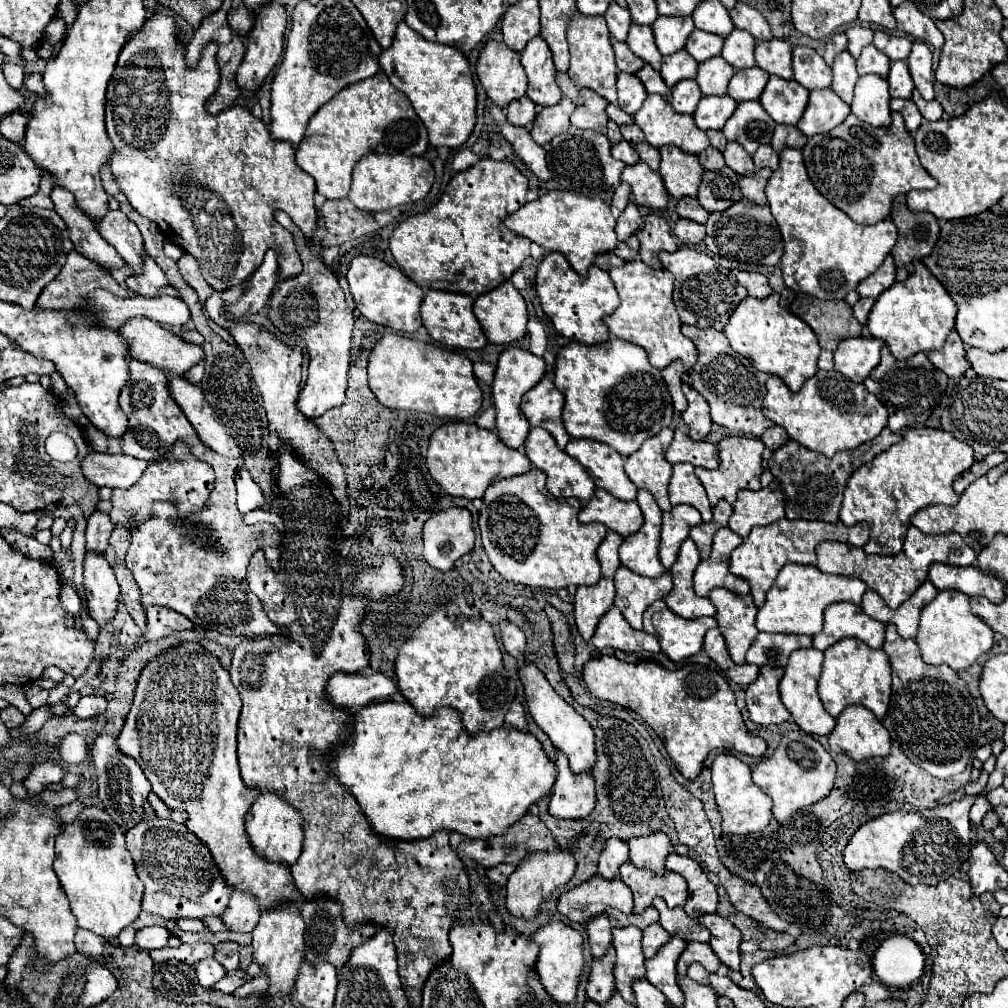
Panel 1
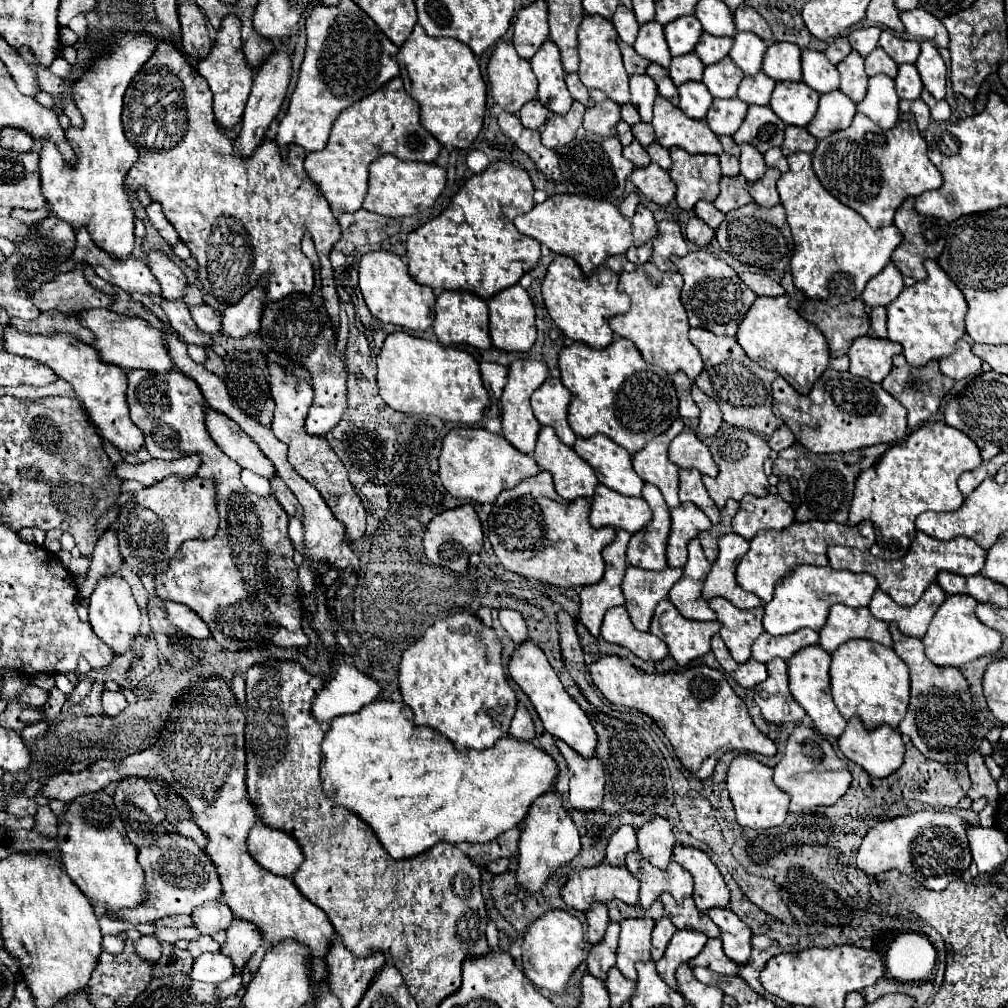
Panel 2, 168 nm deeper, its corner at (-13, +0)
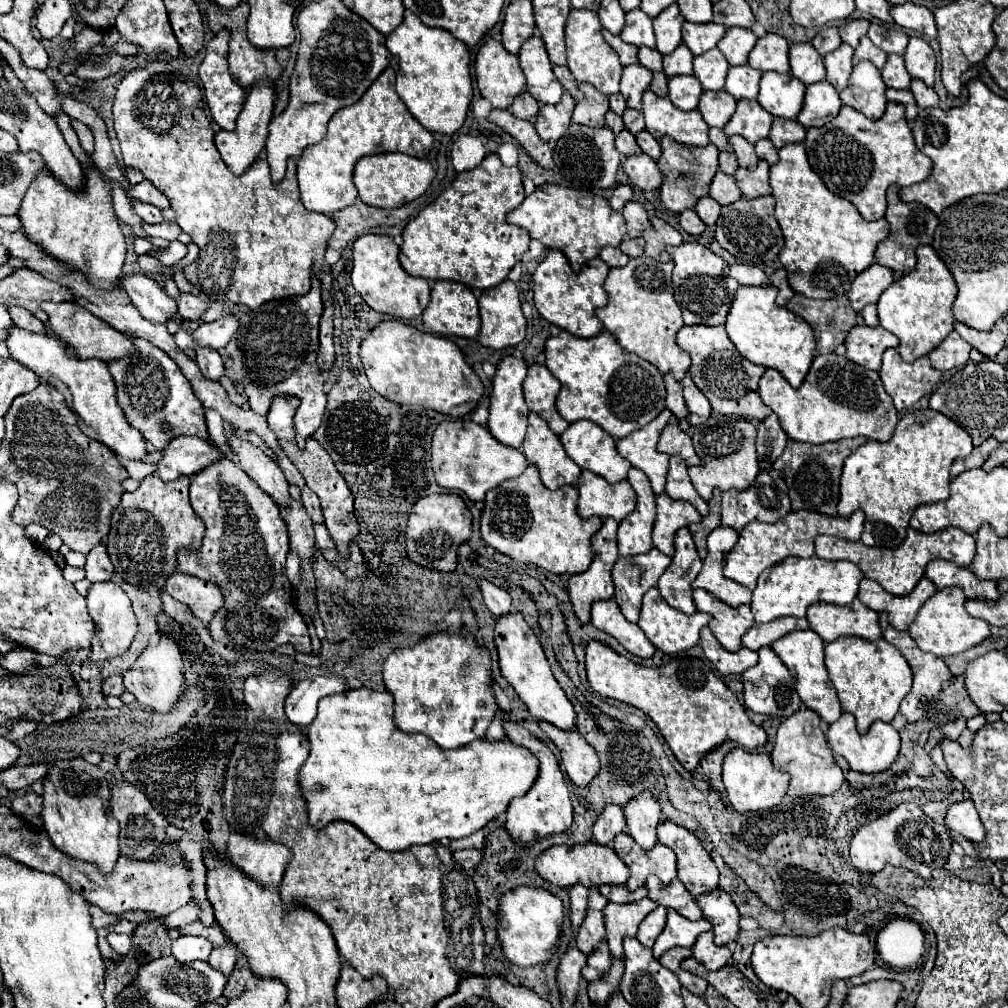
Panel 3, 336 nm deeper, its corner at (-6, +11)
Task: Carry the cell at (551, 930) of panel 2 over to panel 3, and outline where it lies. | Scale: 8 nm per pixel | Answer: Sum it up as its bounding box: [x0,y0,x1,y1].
[496,887,564,967]

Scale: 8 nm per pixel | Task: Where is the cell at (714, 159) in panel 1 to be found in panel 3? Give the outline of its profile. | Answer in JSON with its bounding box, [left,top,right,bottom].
[720,153,738,175]

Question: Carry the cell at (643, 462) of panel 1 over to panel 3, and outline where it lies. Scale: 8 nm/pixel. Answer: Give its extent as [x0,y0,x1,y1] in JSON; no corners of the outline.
[616,409,672,495]

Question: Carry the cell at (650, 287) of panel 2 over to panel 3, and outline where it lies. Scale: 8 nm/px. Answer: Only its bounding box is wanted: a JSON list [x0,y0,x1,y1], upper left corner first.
[596,255,690,381]

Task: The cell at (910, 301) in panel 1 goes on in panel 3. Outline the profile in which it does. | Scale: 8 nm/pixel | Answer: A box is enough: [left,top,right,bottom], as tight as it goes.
[878,245,956,363]

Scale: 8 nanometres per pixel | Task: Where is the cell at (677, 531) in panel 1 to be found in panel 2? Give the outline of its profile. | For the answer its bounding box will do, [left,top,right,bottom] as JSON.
[667,502,713,568]

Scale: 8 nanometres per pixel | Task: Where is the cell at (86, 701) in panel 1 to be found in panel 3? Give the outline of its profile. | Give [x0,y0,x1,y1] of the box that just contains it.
[102,675,126,697]

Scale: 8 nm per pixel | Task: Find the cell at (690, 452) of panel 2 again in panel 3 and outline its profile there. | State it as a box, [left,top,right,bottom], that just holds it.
[658,419,700,465]

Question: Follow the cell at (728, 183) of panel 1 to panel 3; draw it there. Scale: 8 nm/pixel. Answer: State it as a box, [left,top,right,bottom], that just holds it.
[710,171,742,205]

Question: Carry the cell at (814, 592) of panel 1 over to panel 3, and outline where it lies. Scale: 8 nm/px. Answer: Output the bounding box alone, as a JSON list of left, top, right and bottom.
[752,557,862,623]

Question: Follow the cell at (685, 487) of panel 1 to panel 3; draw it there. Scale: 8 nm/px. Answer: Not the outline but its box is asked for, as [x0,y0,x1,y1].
[666,455,708,517]

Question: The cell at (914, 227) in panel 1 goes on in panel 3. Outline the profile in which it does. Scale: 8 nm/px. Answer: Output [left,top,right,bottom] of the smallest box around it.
[876,185,938,273]

